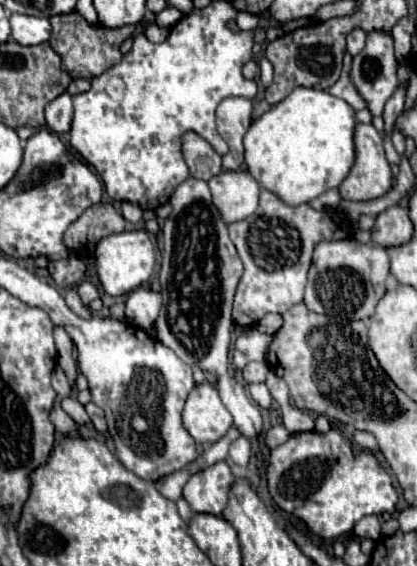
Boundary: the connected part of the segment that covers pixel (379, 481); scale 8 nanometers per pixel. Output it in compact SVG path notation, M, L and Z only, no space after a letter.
M329 430L327 434L319 432L299 432L289 436L289 440L277 448L271 450L267 458L265 468L265 480L271 494L271 500L285 512L293 514L295 518L303 520L309 532L321 536L321 538L337 538L353 530L355 522L369 514L381 514L381 512L393 512L397 504L397 492L391 484L391 476L377 466L373 454L367 454L367 464L359 464L355 454L351 452L351 442L337 434L335 430Z

